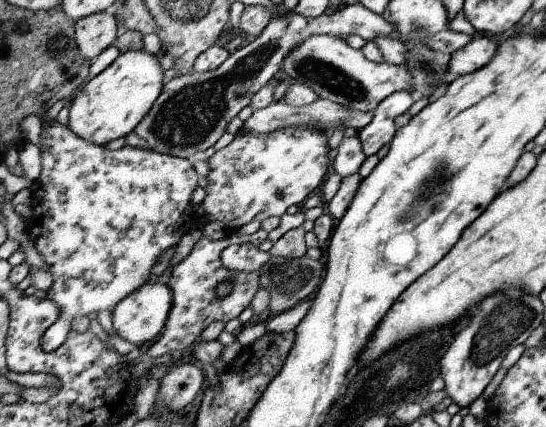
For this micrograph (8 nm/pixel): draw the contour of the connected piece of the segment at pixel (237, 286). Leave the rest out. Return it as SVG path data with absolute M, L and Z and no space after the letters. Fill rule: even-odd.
M259 229L251 235L237 235L235 232L227 232L224 239L219 240L210 240L211 238L202 236L200 241L194 245L194 249L190 251L190 255L172 267L172 276L167 285L173 289L175 303L161 337L158 337L158 341L148 349L147 354L151 357L162 357L167 353L184 350L201 340L202 331L210 323L222 321L226 324L230 320L238 318L245 309L250 307L254 295L260 288L260 269L251 273L242 272L238 275L222 265L220 253L230 245L252 243L259 247L265 239L268 239L268 235L267 231ZM222 281L232 283L232 293L226 297L218 297L218 285Z

